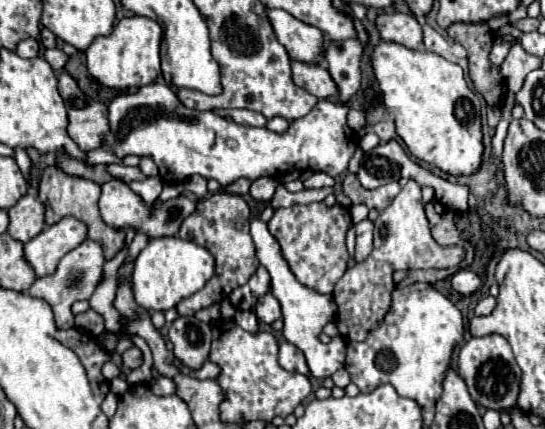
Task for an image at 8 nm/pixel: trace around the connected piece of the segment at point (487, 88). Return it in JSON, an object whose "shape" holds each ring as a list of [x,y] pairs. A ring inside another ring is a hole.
{"shape":[[[453,23],[447,29],[449,37],[459,41],[467,49],[469,59],[469,77],[475,85],[475,91],[481,93],[491,107],[503,103],[503,79],[497,65],[489,61],[493,47],[493,33],[487,23]]]}

